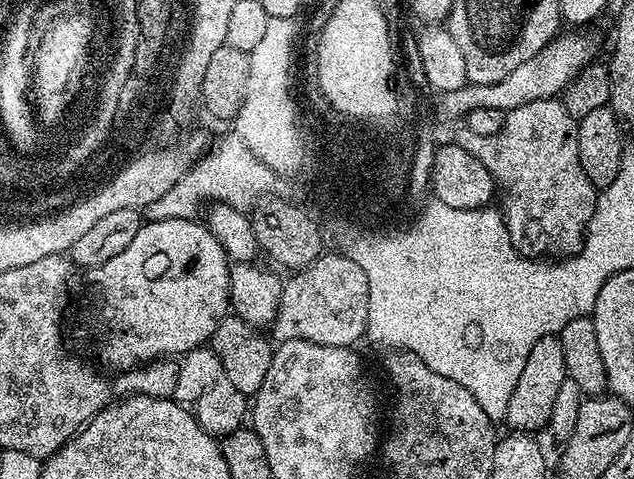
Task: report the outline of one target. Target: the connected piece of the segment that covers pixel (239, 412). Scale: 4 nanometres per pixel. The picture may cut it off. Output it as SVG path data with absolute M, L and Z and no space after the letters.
M207 346L188 352L178 363L178 385L174 396L177 403L191 410L192 416L202 425L207 435L223 437L245 426L250 403L245 395L234 389L222 361Z

